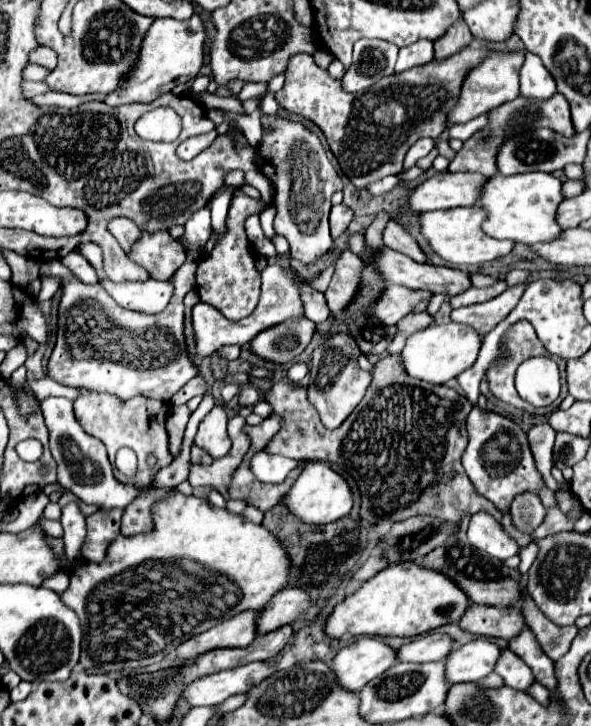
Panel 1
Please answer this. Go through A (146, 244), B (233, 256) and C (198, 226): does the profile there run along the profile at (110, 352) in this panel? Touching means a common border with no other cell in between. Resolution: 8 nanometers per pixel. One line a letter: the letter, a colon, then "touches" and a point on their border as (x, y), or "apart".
A: touches (179, 266)
B: touches (195, 272)
C: touches (193, 253)

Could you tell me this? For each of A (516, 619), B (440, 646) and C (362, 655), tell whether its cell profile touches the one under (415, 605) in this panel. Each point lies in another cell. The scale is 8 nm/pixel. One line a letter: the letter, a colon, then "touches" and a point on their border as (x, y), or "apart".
A: touches (463, 612)
B: touches (424, 633)
C: touches (368, 636)

